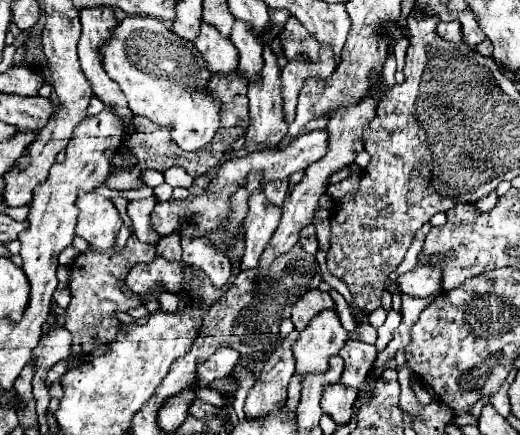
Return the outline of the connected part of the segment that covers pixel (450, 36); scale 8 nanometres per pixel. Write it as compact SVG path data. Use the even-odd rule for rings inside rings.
M454 20L454 22L438 22L438 34L444 38L444 40L450 40L454 44L464 44L464 38L462 38L462 30L460 30L460 22Z

